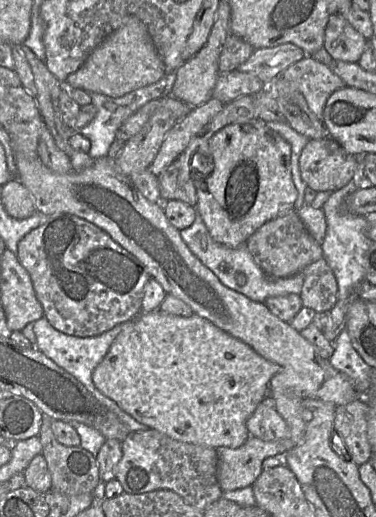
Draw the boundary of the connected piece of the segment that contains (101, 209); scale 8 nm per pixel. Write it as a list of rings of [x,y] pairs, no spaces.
[[[102,157],[81,172],[72,171],[59,174],[47,168],[41,159],[17,158],[17,178],[31,193],[36,212],[44,215],[73,214],[83,218],[109,234],[113,240],[133,254],[144,266],[152,279],[161,284],[167,295],[172,295],[188,304],[193,314],[207,319],[231,336],[243,341],[265,359],[282,367],[270,380],[268,397],[274,403],[278,413],[287,423],[291,436],[289,438],[264,441],[250,436],[238,448],[221,446],[216,448],[218,457],[217,479],[222,491],[231,491],[252,486],[261,474],[263,460],[272,456],[282,456],[286,451],[302,442],[306,421],[302,417],[301,402],[305,398],[317,398],[331,402],[335,406],[345,405],[360,398],[351,380],[342,372],[336,370],[329,359],[320,356],[316,347],[307,341],[289,322],[282,321],[272,314],[265,303],[255,302],[245,295],[223,285],[219,278],[198,259],[183,241],[180,230],[167,219],[162,203],[152,203],[135,187],[131,178],[123,174],[115,160]]]

